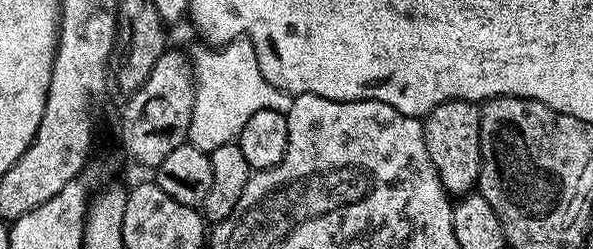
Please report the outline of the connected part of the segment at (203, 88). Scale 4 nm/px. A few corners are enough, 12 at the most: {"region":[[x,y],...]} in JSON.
{"region":[[251,40],[190,52],[187,143],[239,141],[258,110],[288,113]]}

